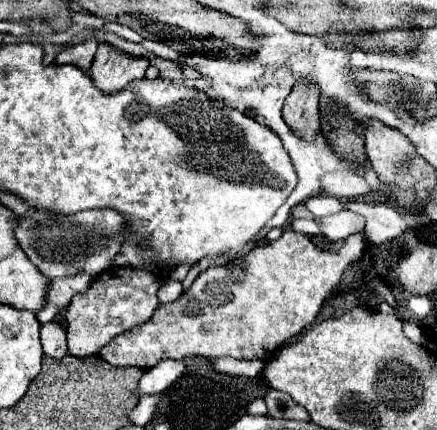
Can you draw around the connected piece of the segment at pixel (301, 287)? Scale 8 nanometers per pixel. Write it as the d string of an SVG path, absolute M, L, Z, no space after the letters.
M285 231L277 241L269 241L265 245L255 247L247 255L229 261L223 267L209 267L203 271L189 291L185 291L175 303L161 305L157 315L135 327L133 331L125 331L125 335L117 335L113 343L107 343L99 355L117 367L139 367L143 371L155 367L161 359L183 359L187 355L199 357L235 357L235 359L259 359L267 361L277 347L281 347L287 339L301 333L305 327L313 323L323 301L331 293L331 289L339 283L345 267L357 261L363 255L369 243L364 234L353 234L345 240L343 249L339 251L321 251L317 249L307 235Z

